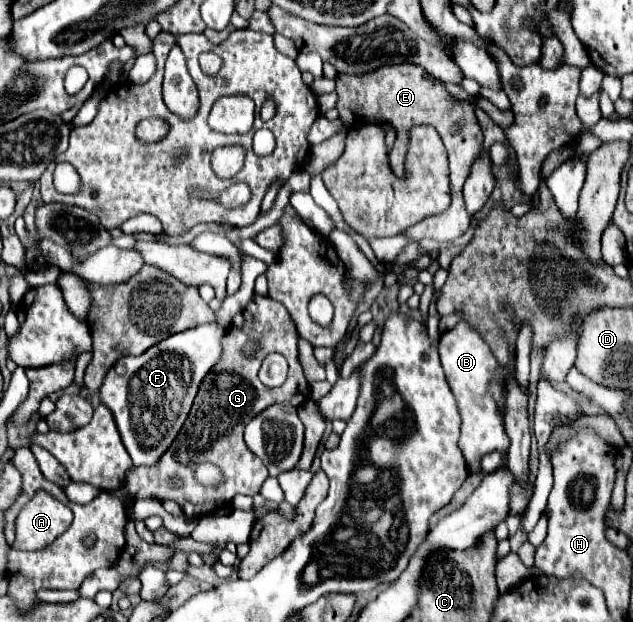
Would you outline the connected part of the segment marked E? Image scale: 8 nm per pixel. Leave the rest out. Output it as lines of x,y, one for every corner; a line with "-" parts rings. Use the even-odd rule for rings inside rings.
411,63
401,65
385,65
375,71
363,75
339,75
336,80
336,92
339,95
337,111
339,119
351,127
365,123
383,123
389,121
397,127
399,137
389,155
391,169
397,175
403,175
405,153
409,145
409,129
415,125
431,125
441,135
441,141
449,153
449,179
451,179
451,205
445,213
429,217
413,227
409,227
403,235
409,235
413,241
433,239
433,241
455,241
459,239
471,225
469,215
465,215
463,203
463,185
471,173
473,161
479,157
483,149
483,133
477,125
473,105
469,101
455,101
439,81
427,79
427,73
421,67
413,67

